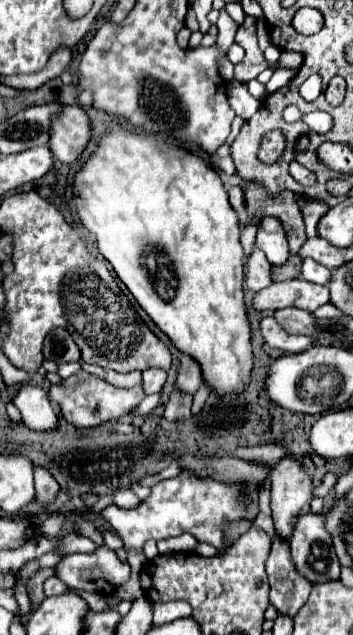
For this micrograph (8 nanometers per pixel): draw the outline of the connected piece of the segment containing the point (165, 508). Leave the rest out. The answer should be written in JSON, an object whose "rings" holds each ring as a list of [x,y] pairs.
{"rings":[[[181,472],[175,478],[161,480],[151,488],[151,496],[141,502],[135,510],[123,510],[117,506],[107,506],[101,516],[111,522],[119,532],[125,550],[143,550],[147,540],[161,540],[169,536],[179,536],[181,532],[191,532],[199,542],[207,542],[223,550],[221,526],[227,520],[249,518],[255,520],[259,490],[255,486],[225,486],[213,480],[199,480],[191,472]]]}

